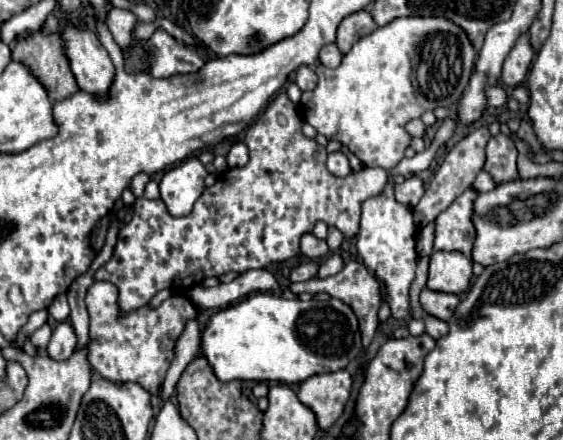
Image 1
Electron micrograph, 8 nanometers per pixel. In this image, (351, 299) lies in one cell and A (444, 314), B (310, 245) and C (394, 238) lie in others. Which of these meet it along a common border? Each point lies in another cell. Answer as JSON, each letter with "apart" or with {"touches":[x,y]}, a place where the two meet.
{"A":"apart","B":"apart","C":{"touches":[374,276]}}

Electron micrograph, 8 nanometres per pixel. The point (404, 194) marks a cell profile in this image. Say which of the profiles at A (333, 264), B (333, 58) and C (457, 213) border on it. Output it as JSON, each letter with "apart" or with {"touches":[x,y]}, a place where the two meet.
{"A":"apart","B":"apart","C":"apart"}

